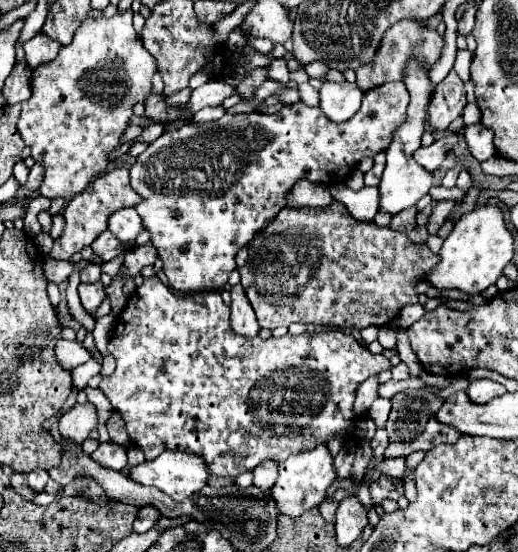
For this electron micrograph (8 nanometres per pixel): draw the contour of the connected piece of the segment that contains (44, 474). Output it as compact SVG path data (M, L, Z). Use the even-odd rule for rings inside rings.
M34 469L32 473L28 473L28 483L34 491L44 491L46 481L48 481L48 471L46 469Z

